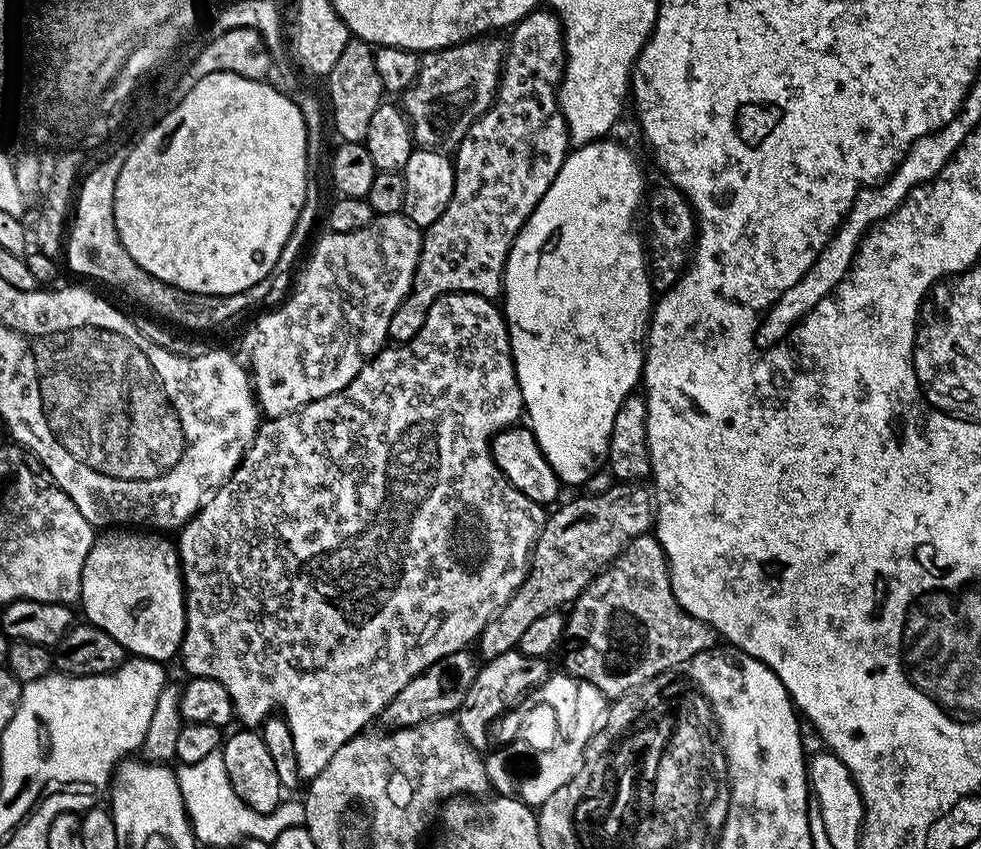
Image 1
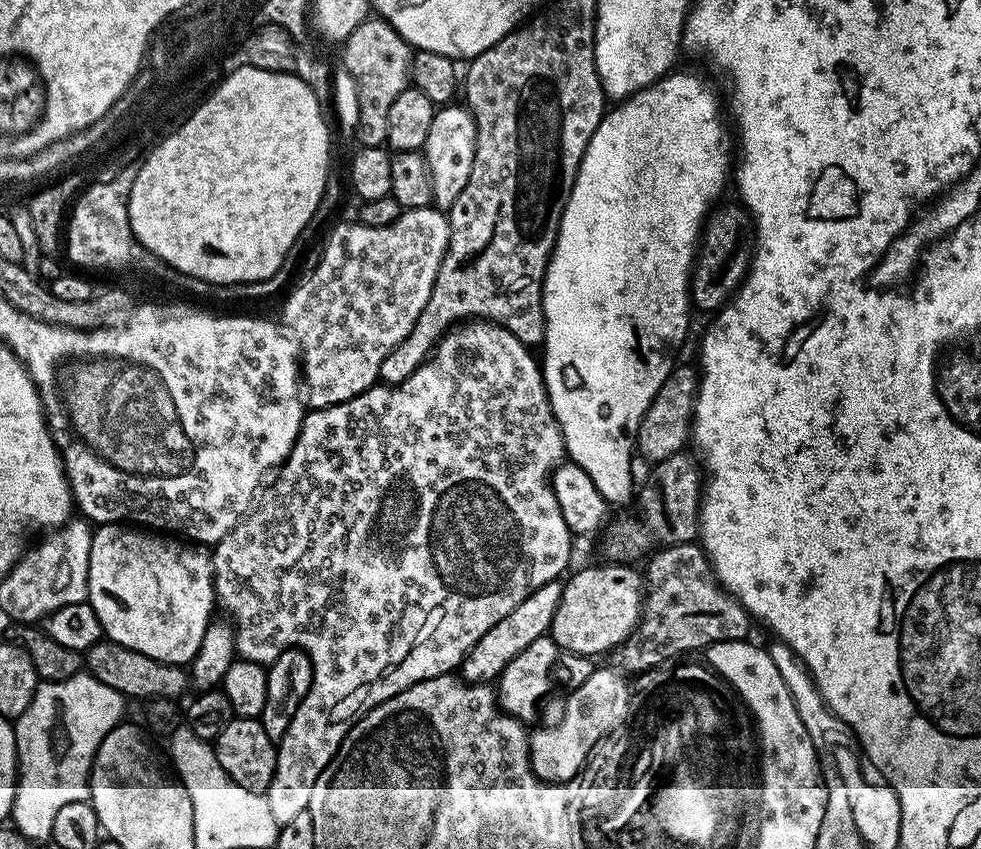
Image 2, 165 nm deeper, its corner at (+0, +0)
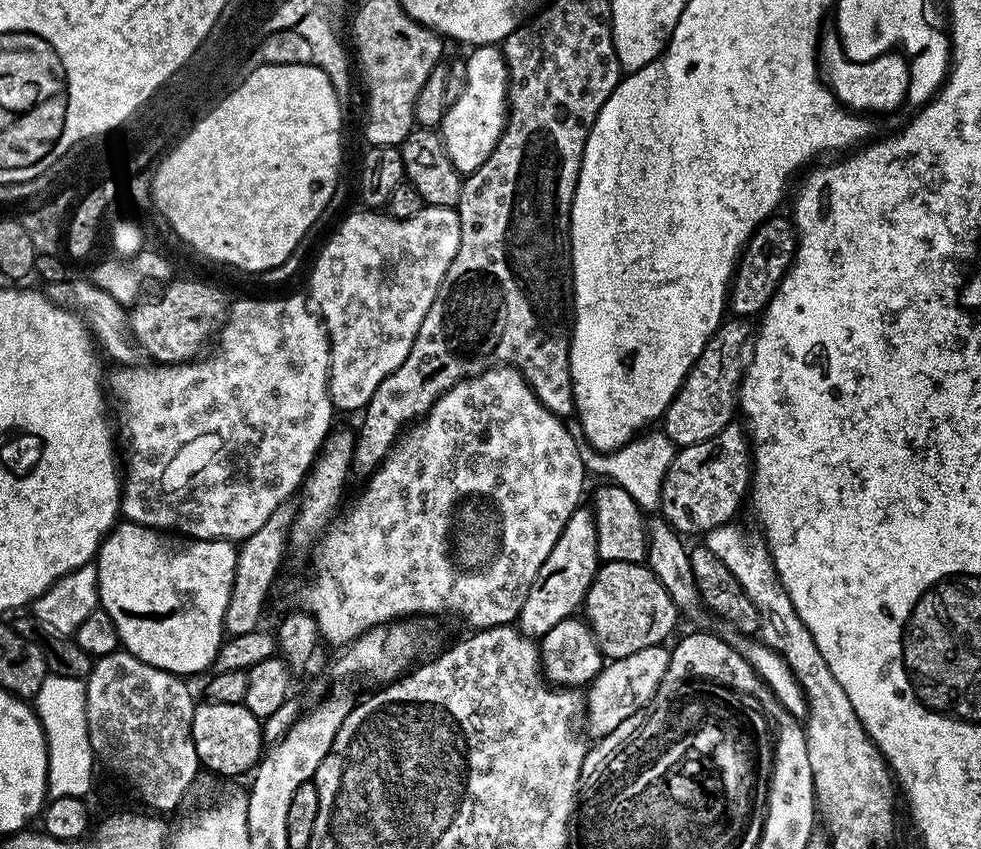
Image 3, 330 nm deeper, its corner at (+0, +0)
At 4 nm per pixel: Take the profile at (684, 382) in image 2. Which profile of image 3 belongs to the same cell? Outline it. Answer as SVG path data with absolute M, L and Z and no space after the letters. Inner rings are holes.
M744 318L725 319L721 323L720 329L710 338L710 342L706 342L702 354L686 374L682 386L676 392L676 397L672 399L662 417L662 431L664 435L671 438L673 444L685 448L686 446L694 446L698 442L706 442L706 438L714 438L714 434L718 434L726 425L733 423L732 411L735 413L738 408L740 383L744 381L754 339L753 325L748 324L751 323Z

